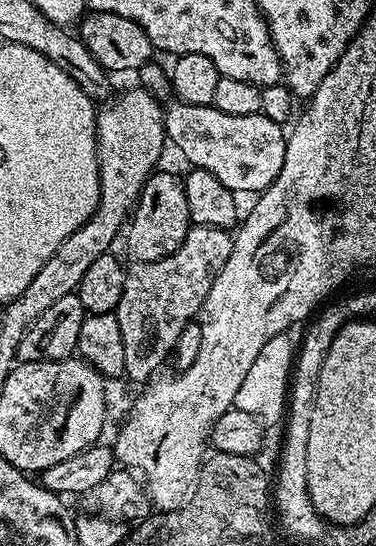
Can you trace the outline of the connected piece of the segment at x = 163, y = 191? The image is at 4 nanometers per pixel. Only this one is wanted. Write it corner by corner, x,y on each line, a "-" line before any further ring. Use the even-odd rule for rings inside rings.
153,171
140,192
140,198
126,225
126,237
128,236
128,252
135,263
158,262
178,246
186,238
188,229
193,227
190,218
190,206
186,206
186,190
183,179
172,172

